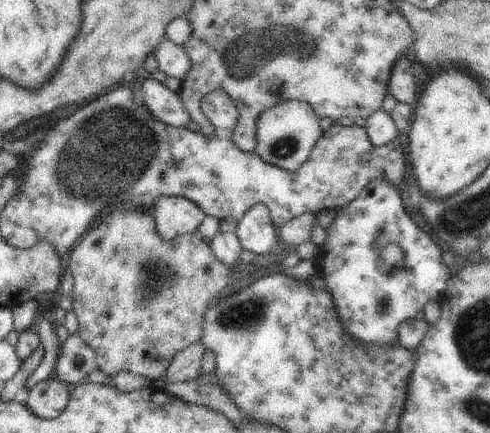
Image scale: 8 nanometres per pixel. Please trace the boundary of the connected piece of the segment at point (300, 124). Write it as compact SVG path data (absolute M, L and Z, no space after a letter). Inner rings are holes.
M291 99L274 104L258 116L254 152L266 163L295 172L309 158L322 135L323 130L318 121L319 117L312 106L305 101Z

